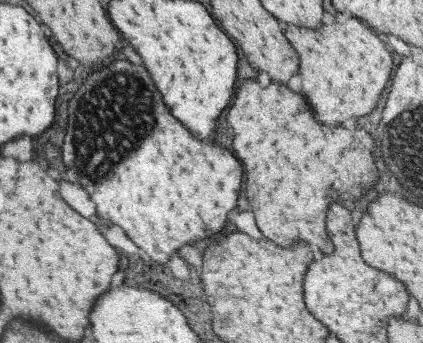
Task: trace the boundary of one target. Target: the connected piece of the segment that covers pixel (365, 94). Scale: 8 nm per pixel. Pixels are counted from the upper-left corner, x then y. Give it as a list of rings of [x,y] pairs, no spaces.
[[[350,18],[342,24],[342,42],[338,42],[338,34],[334,28],[336,26],[330,26],[328,30],[328,26],[320,26],[316,30],[306,30],[298,26],[288,26],[284,30],[286,38],[300,54],[302,94],[308,98],[312,106],[318,108],[318,86],[328,86],[328,90],[332,90],[338,96],[332,98],[330,108],[346,108],[350,118],[366,116],[376,108],[378,98],[392,76],[392,52],[382,40],[378,40],[378,36],[370,28],[366,28],[356,18]]]

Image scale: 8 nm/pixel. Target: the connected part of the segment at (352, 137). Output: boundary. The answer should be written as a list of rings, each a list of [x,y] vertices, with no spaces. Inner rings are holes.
[[[246,80],[242,86],[240,86],[240,90],[236,92],[236,98],[234,98],[234,102],[232,102],[232,106],[230,106],[230,110],[228,110],[228,124],[234,128],[234,150],[236,150],[236,158],[244,164],[244,170],[246,170],[246,194],[252,198],[252,200],[248,200],[248,204],[250,204],[250,208],[252,208],[252,212],[254,212],[254,216],[256,216],[256,224],[258,224],[258,228],[262,230],[262,234],[268,238],[268,240],[272,240],[274,244],[278,244],[278,246],[284,246],[284,248],[288,248],[288,246],[292,246],[296,240],[304,240],[304,242],[308,242],[308,244],[316,244],[318,248],[320,248],[320,252],[324,252],[324,254],[332,254],[332,239],[329,238],[328,234],[326,234],[326,212],[328,212],[328,206],[332,204],[332,202],[340,202],[342,198],[342,194],[348,194],[350,196],[350,200],[360,200],[376,182],[378,182],[378,178],[380,178],[380,174],[378,174],[378,170],[376,170],[376,166],[374,166],[374,160],[372,160],[372,148],[374,148],[374,140],[372,140],[372,136],[368,134],[368,132],[348,132],[346,128],[328,128],[328,126],[320,126],[316,120],[314,120],[314,116],[312,116],[312,112],[310,112],[310,106],[308,106],[308,102],[302,98],[302,94],[298,94],[298,92],[292,92],[290,88],[286,88],[284,84],[270,84],[268,88],[262,88],[258,82],[250,82],[250,80]]]

